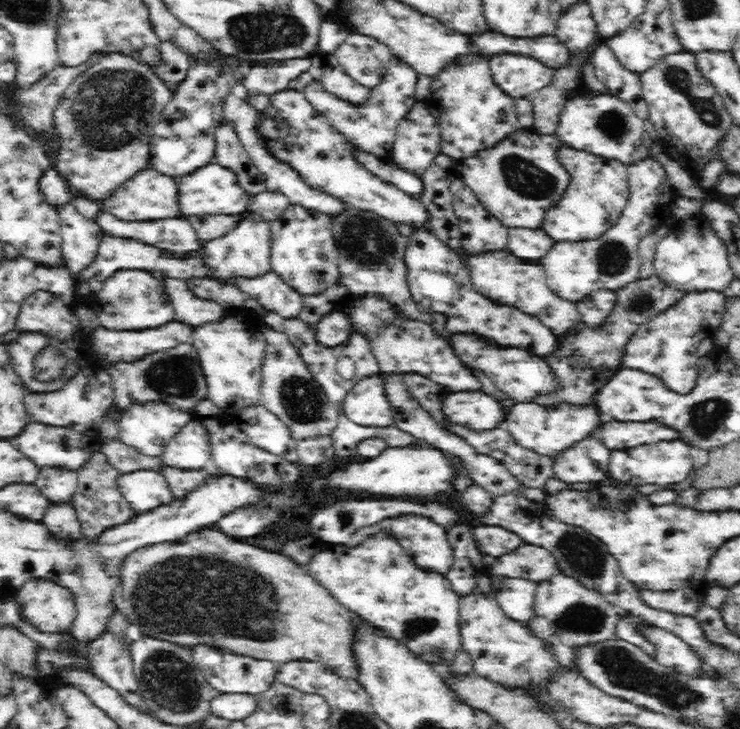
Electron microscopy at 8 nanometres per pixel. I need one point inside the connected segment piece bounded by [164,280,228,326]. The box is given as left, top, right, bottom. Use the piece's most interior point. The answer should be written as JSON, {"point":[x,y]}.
{"point":[188,309]}

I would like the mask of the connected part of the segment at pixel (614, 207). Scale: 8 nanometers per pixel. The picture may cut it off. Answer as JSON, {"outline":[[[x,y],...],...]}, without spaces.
{"outline":[[[560,146],[560,161],[572,173],[572,188],[556,202],[556,208],[548,212],[542,228],[556,242],[596,240],[612,228],[628,204],[628,165],[619,160],[608,160],[586,151]]]}

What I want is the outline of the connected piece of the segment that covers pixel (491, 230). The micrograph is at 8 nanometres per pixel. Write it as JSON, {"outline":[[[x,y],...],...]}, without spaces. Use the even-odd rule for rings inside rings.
{"outline":[[[462,176],[451,180],[449,191],[453,194],[454,212],[460,219],[462,248],[472,254],[504,250],[508,244],[508,228],[482,206]]]}

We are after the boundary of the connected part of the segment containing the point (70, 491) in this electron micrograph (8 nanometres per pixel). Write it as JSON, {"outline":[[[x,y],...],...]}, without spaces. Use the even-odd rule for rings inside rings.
{"outline":[[[48,465],[40,467],[34,482],[48,500],[70,501],[78,490],[78,470]]]}

